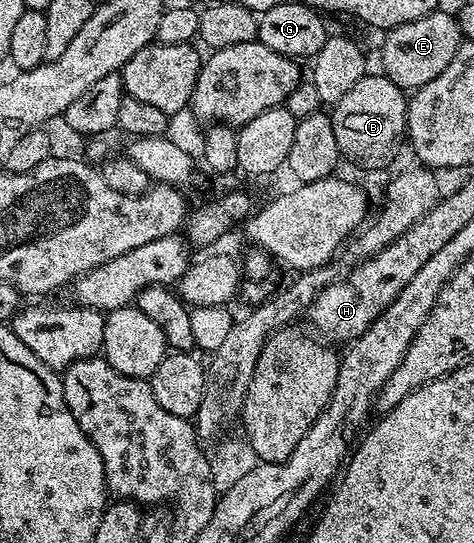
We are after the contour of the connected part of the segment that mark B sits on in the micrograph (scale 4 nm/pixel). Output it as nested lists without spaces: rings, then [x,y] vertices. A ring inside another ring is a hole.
[[[366,74],[338,104],[332,105],[331,115],[342,161],[350,160],[357,168],[385,168],[407,132],[407,96],[388,76]]]

